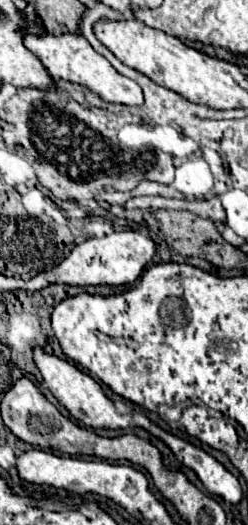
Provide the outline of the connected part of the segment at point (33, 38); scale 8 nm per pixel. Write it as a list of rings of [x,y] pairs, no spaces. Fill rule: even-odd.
[[[49,31],[27,33],[23,37],[23,45],[39,57],[39,61],[45,65],[45,69],[53,77],[61,77],[61,79],[67,79],[73,83],[83,83],[85,87],[99,93],[99,97],[109,103],[121,103],[121,105],[141,105],[143,103],[141,87],[133,79],[121,75],[103,55],[99,55],[87,43],[87,39],[81,33],[69,33],[69,31],[61,33],[61,35],[53,35]]]

